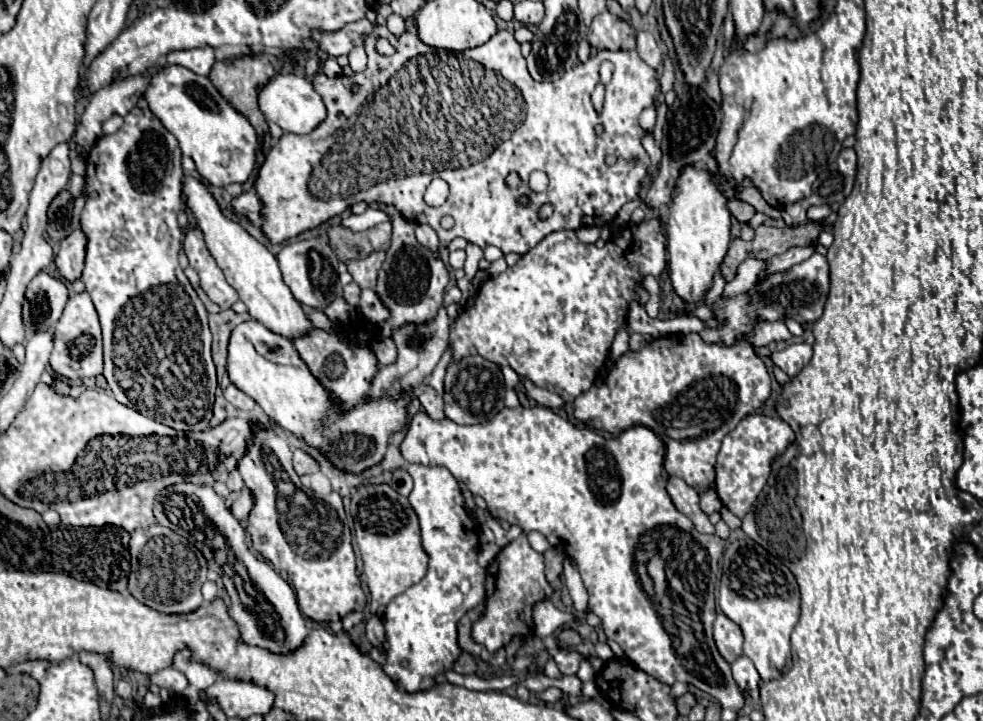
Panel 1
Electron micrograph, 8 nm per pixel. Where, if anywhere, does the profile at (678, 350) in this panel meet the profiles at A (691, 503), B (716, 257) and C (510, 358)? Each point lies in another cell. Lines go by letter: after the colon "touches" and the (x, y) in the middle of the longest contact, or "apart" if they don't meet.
A: touches (685, 481)
B: apart
C: touches (582, 392)

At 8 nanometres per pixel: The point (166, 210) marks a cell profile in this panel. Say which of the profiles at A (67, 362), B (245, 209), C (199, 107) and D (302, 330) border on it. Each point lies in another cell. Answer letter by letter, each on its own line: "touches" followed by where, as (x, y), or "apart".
A: touches (100, 328)
B: apart
C: touches (166, 129)
D: touches (182, 184)

